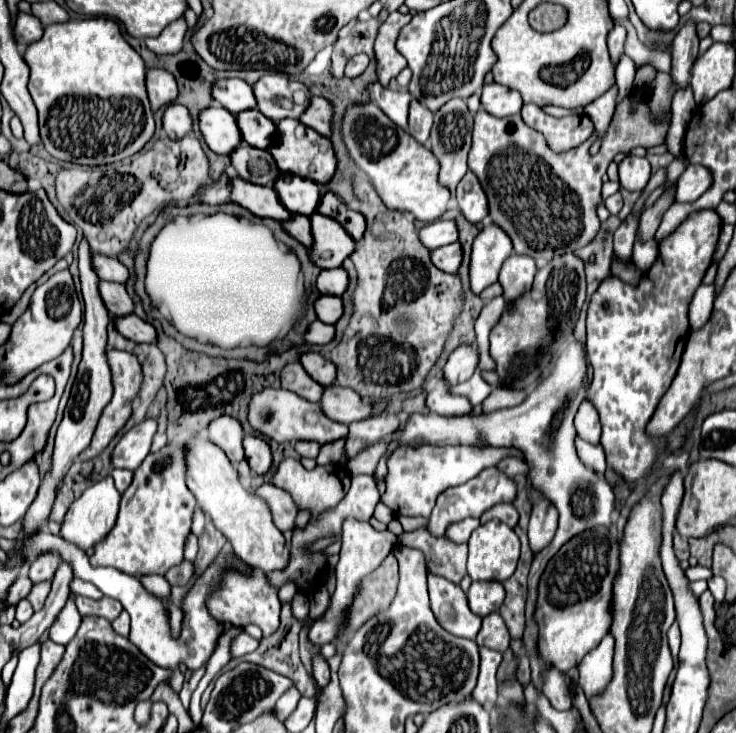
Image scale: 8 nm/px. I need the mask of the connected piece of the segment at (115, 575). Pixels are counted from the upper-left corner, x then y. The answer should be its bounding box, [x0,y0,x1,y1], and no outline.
[20,530,234,664]

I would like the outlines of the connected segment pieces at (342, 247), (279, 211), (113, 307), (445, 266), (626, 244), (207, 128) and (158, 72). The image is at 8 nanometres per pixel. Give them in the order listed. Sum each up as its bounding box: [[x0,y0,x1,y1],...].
[[308,212,354,268],[230,178,292,220],[98,280,132,316],[432,242,462,272],[614,216,638,262],[198,106,242,154],[146,68,178,110]]

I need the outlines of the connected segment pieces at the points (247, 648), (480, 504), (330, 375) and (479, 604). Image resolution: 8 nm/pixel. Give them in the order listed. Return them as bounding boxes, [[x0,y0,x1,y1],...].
[[230,630,258,658],[428,468,516,536],[300,352,336,386],[468,580,504,616]]

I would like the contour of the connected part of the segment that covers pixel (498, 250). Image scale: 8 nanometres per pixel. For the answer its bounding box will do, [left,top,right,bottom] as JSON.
[470,224,512,294]

